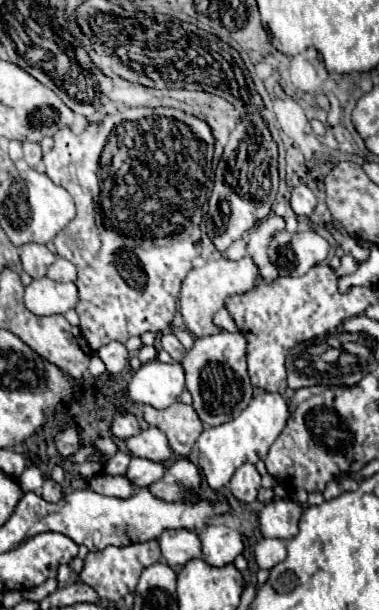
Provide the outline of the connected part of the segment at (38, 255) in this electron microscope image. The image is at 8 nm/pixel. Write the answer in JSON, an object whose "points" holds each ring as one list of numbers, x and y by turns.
{"points":[[28,243,28,245,20,247,20,259,22,259,24,271,36,279,36,277,46,275,48,267,56,261,56,255,50,253,50,249,46,245]]}

